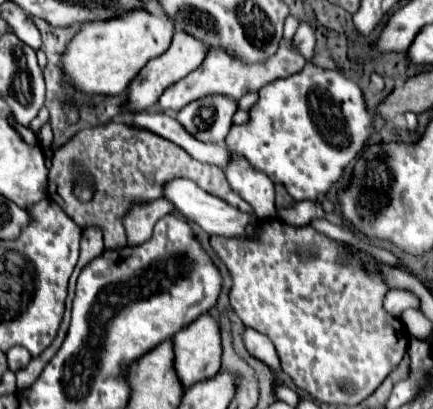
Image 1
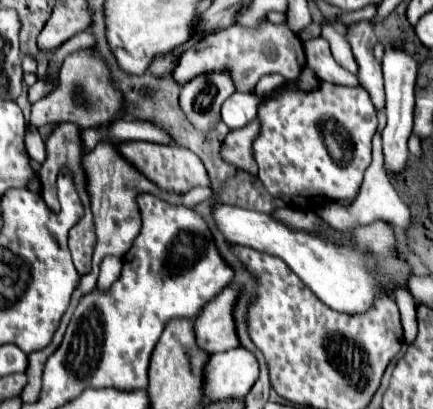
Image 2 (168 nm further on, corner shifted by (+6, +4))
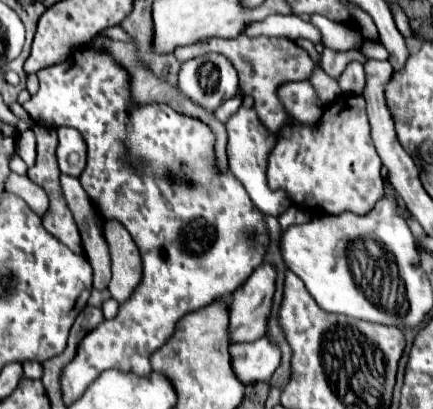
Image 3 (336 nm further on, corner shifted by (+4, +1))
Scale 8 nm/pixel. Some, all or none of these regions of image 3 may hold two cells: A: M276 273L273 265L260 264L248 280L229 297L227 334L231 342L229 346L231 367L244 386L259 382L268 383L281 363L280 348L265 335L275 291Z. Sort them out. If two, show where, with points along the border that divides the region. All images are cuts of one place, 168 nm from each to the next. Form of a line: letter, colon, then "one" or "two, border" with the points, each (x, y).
A: two, border (265, 335), (250, 341), (231, 344)

